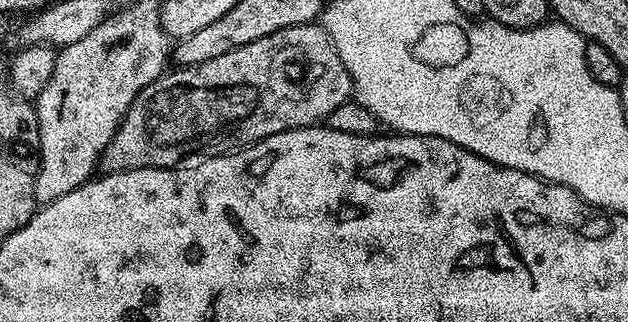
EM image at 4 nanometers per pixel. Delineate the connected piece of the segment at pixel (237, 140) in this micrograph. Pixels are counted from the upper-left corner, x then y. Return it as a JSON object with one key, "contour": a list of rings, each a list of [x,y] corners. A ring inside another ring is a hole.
{"contour":[[[307,22],[290,28],[282,28],[278,32],[270,32],[270,36],[262,36],[262,40],[254,40],[250,44],[242,44],[242,48],[234,48],[222,56],[214,56],[214,60],[206,60],[202,64],[187,68],[172,68],[161,74],[159,78],[155,78],[150,85],[142,88],[142,92],[138,92],[134,104],[130,104],[122,124],[116,129],[110,144],[100,155],[98,166],[101,171],[117,174],[119,170],[137,170],[138,168],[162,168],[163,166],[175,168],[185,160],[191,159],[188,157],[198,153],[199,150],[205,150],[203,153],[208,156],[227,154],[237,148],[261,142],[266,136],[274,136],[278,132],[297,130],[300,126],[314,126],[323,123],[330,116],[330,112],[334,112],[334,108],[349,102],[353,94],[350,72],[346,72],[346,64],[342,64],[342,56],[338,56],[338,52],[334,48],[330,36],[324,31],[323,25]]]}

